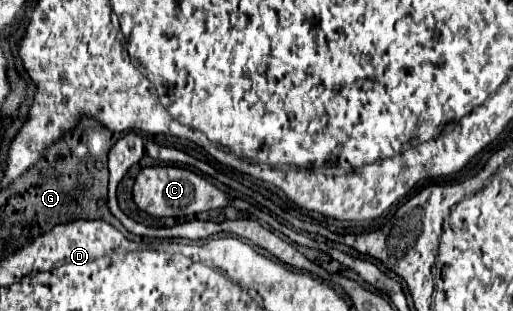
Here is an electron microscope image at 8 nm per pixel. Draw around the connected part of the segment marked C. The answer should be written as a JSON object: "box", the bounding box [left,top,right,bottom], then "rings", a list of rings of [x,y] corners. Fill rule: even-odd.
{"box":[133,166,227,216],"rings":[[[147,166],[141,168],[141,172],[135,178],[133,184],[133,202],[139,210],[151,214],[151,216],[187,216],[187,214],[199,214],[213,208],[227,206],[227,196],[217,190],[211,182],[203,180],[191,170],[183,170],[177,166]]]}

